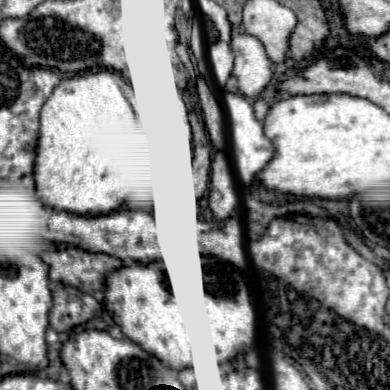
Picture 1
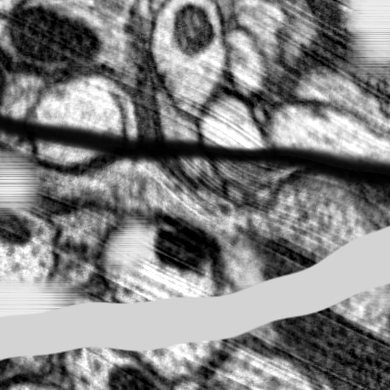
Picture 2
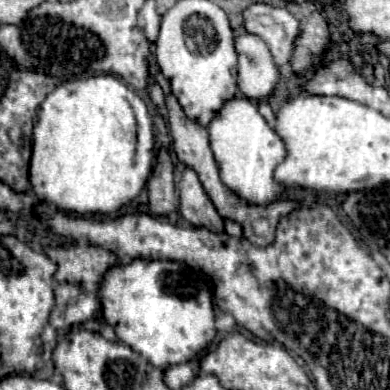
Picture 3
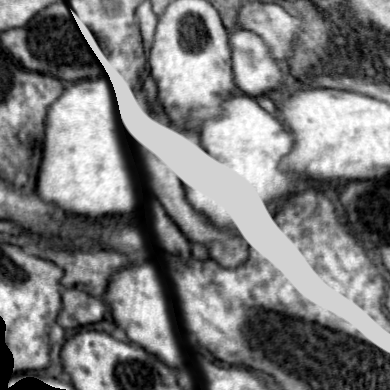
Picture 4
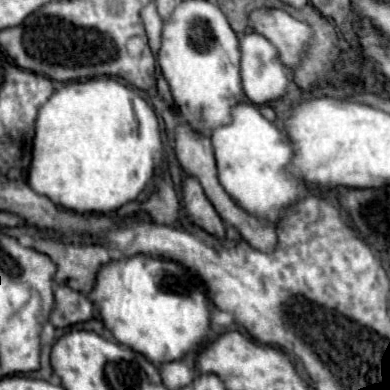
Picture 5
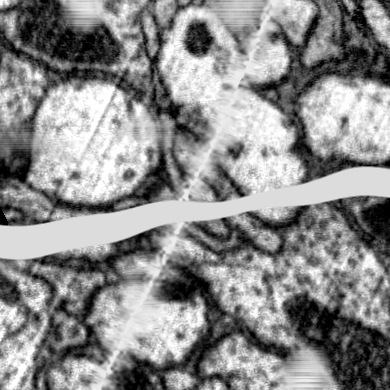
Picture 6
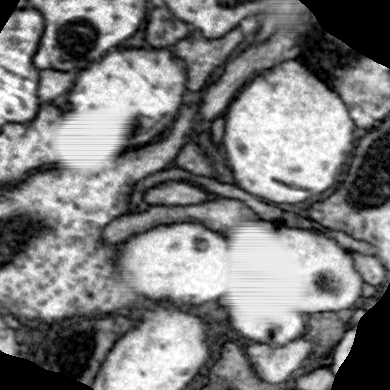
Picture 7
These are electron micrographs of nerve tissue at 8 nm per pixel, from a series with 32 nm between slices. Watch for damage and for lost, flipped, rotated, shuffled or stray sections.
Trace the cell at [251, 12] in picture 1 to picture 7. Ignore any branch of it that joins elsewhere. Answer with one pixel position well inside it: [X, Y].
[273, 365]

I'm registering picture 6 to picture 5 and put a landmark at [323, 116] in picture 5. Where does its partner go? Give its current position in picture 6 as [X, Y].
[326, 91]

